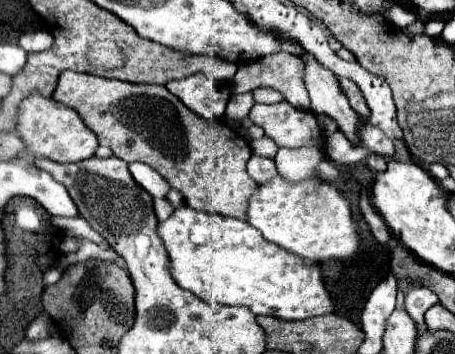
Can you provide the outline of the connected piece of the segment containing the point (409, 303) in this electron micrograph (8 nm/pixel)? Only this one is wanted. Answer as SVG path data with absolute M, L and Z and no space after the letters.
M413 286L405 294L405 310L413 320L423 320L427 308L431 308L437 302L439 302L437 294L425 286Z

